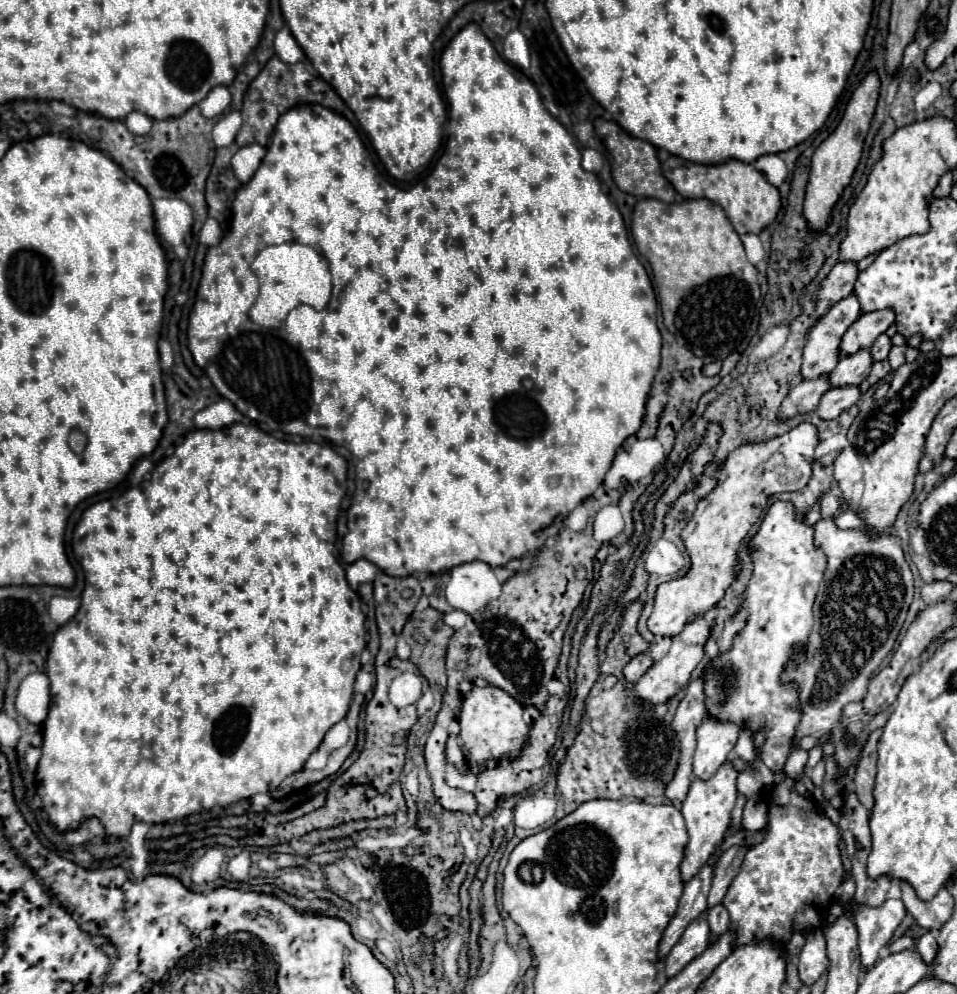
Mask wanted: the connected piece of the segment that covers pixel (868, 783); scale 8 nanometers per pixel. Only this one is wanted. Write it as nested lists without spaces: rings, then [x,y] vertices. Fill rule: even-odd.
[[[874,730],[870,734],[870,742],[866,744],[866,750],[862,752],[862,762],[856,768],[854,776],[854,792],[862,806],[868,810],[868,816],[872,816],[874,808],[874,784],[876,784],[876,760],[878,760],[878,740],[882,736],[882,730]]]

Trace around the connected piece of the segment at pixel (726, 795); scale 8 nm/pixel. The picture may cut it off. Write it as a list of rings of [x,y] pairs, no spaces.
[[[726,760],[716,770],[716,774],[712,778],[708,778],[708,780],[696,778],[690,784],[690,792],[688,792],[688,796],[682,804],[682,810],[680,810],[684,820],[686,820],[688,836],[690,836],[690,842],[686,846],[686,858],[682,860],[682,866],[680,866],[684,882],[688,882],[700,870],[700,866],[706,864],[710,854],[722,842],[722,838],[728,830],[728,824],[730,824],[730,816],[732,816],[732,810],[734,810],[734,804],[736,804],[736,796],[738,796],[736,778],[738,778],[738,770],[732,766],[730,760]]]

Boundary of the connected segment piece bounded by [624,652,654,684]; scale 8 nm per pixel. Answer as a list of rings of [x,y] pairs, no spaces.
[[[642,652],[642,654],[638,654],[636,658],[632,658],[630,662],[628,662],[628,666],[624,668],[624,676],[626,676],[626,680],[630,682],[630,684],[634,684],[634,682],[638,682],[646,672],[648,672],[648,668],[652,666],[652,656],[650,656],[650,652]]]

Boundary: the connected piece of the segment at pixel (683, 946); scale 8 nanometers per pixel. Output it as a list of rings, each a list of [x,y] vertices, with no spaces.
[[[700,916],[694,922],[690,922],[682,938],[676,942],[676,946],[670,950],[666,958],[666,976],[670,978],[678,974],[690,960],[702,954],[708,948],[710,938],[712,938],[712,930],[710,930],[706,916]]]

